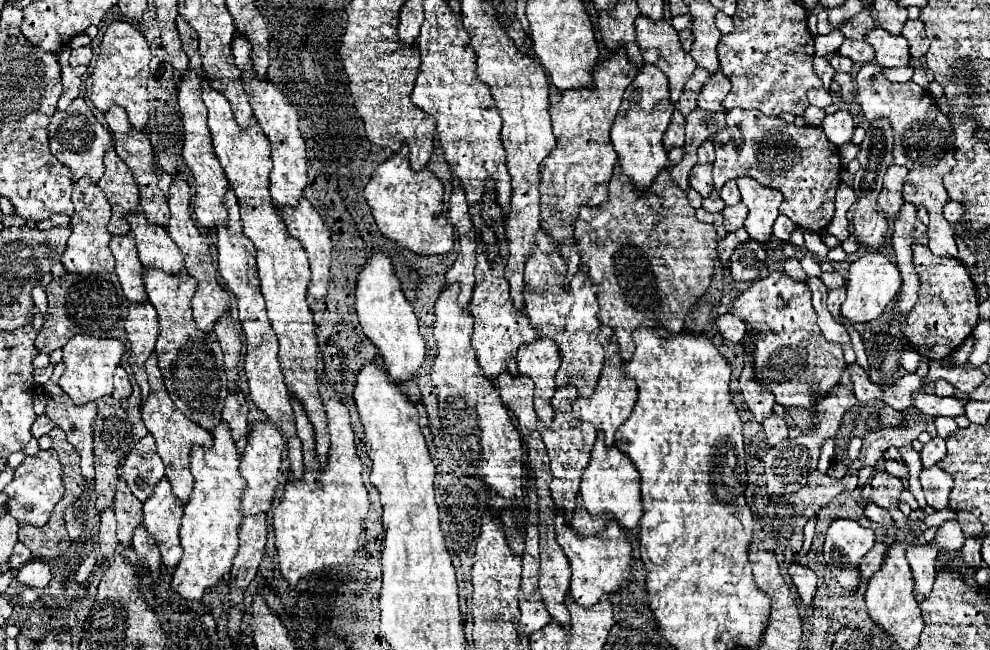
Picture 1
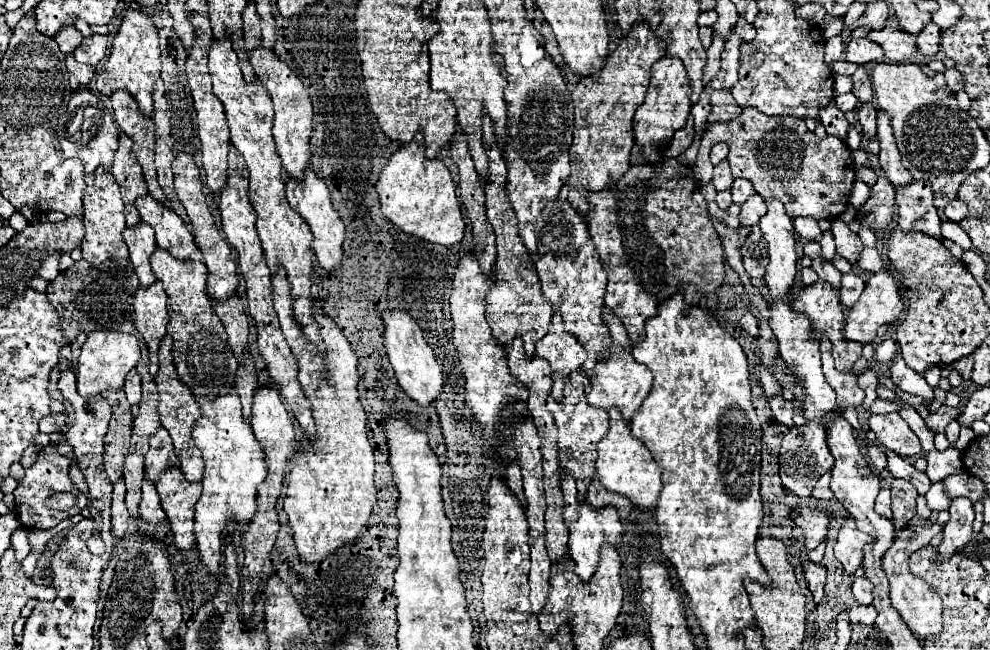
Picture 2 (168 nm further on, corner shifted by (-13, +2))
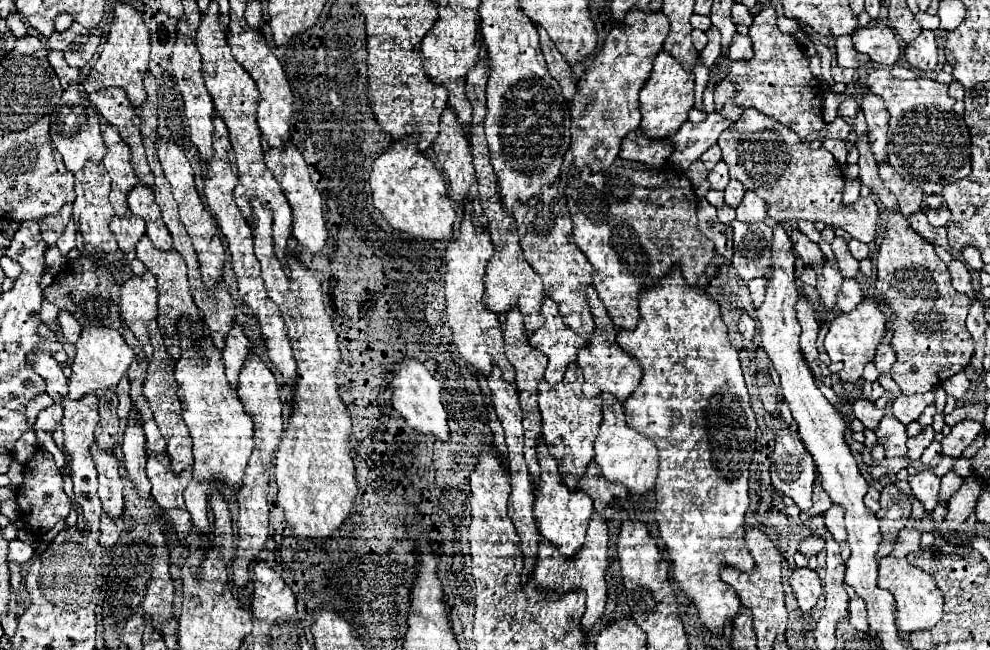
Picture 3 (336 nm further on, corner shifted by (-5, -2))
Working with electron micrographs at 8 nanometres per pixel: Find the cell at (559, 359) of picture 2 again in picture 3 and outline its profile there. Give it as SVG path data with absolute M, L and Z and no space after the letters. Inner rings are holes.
M551 298L543 300L541 314L545 316L545 322L535 334L529 336L529 344L547 356L544 377L551 386L555 386L563 380L569 364L577 363L577 352L585 340L563 324L557 304Z

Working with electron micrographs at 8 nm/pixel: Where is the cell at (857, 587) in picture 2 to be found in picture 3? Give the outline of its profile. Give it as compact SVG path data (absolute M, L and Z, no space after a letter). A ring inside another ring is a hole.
M859 596L849 600L849 622L857 630L867 630L869 628L869 624L867 624L867 612L865 612L865 602Z

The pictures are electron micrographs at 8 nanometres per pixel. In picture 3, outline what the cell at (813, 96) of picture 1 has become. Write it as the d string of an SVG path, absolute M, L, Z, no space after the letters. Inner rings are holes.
M847 98L845 102L841 102L837 110L837 114L843 118L853 118L857 112L859 112L859 102L855 98Z

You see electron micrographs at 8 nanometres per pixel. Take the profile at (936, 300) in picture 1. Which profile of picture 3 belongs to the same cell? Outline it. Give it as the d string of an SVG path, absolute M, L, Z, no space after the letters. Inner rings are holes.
M867 134L865 138L857 138L855 148L859 150L859 180L869 186L875 198L879 198L891 212L885 238L877 252L875 284L893 312L891 346L895 348L897 362L893 364L891 376L903 394L923 394L969 364L973 354L973 338L965 328L965 318L971 308L971 298L951 286L949 270L935 254L933 246L915 234L901 214L895 214L897 198L883 186L877 174L879 166L873 158Z

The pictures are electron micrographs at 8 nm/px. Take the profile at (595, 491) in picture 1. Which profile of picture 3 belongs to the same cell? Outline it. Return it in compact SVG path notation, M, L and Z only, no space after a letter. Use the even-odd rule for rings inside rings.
M603 394L601 400L603 400L603 422L595 438L595 458L593 460L597 462L597 466L601 468L603 476L609 482L623 484L633 494L651 492L655 486L657 462L659 462L655 444L647 436L637 434L635 430L629 430L629 426L625 424L625 416L623 416L623 404L619 404L617 398L613 398L611 394Z

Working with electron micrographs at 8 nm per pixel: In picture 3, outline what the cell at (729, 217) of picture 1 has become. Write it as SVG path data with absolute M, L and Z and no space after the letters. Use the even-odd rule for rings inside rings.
M747 192L745 198L741 200L741 204L737 206L737 220L745 222L745 224L753 224L753 222L761 222L765 218L767 218L765 202L757 194Z

